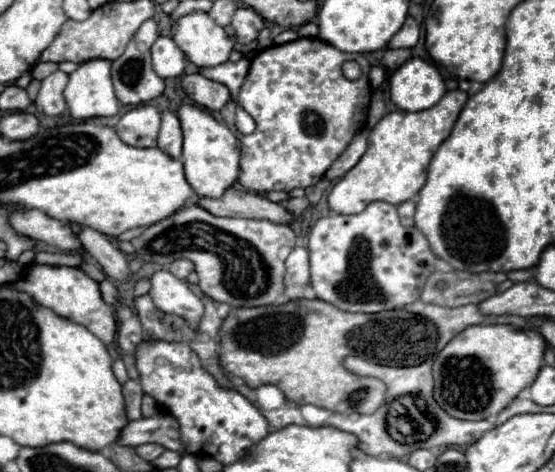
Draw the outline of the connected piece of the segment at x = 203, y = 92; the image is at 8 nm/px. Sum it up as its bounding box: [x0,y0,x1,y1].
[183,74,229,110]

